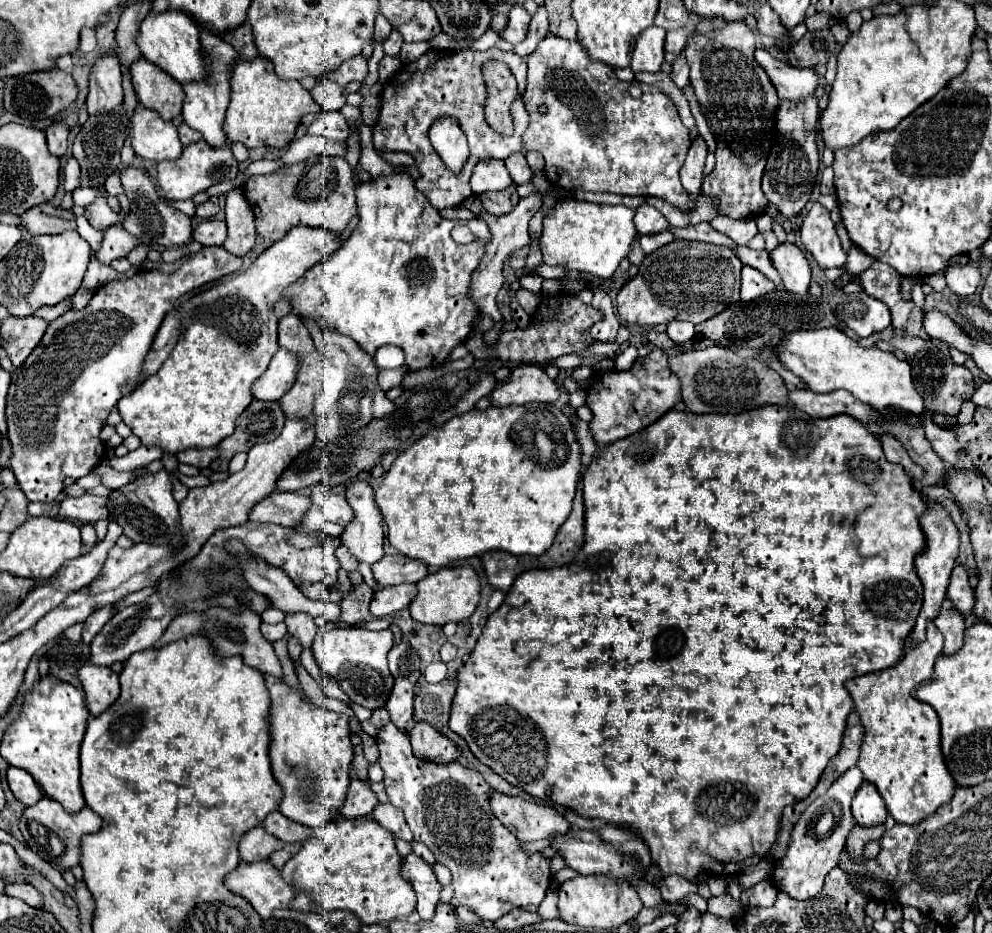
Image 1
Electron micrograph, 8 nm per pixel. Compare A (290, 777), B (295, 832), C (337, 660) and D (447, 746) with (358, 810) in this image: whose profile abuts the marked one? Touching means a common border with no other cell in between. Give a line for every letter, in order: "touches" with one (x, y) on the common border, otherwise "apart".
A: touches (344, 797)
B: apart
C: apart
D: apart

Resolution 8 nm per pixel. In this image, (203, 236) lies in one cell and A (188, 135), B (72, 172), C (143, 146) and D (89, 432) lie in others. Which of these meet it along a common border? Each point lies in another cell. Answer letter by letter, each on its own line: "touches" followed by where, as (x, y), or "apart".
A: apart
B: apart
C: apart
D: touches (212, 245)

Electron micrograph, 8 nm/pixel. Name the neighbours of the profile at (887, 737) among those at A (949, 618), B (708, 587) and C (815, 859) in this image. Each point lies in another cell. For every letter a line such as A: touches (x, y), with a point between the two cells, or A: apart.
A: touches (941, 633)
B: touches (872, 671)
C: touches (861, 771)

